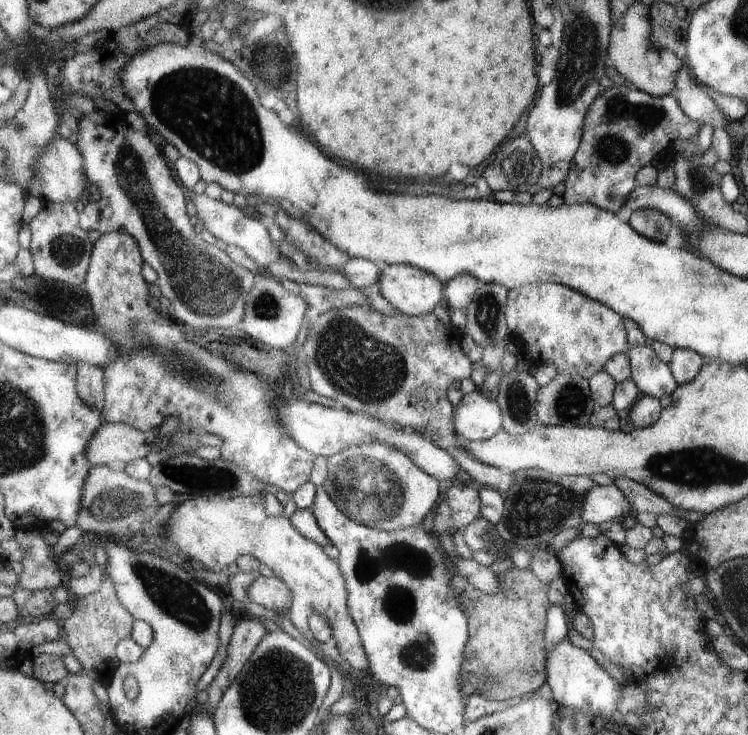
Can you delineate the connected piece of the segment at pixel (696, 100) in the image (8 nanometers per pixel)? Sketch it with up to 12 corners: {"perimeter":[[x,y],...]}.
{"perimeter":[[685,66],[672,90],[682,113],[697,124],[728,120]]}

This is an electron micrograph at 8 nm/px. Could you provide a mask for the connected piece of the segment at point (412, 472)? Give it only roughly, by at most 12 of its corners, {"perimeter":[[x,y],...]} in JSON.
{"perimeter":[[379,443],[327,456],[321,486],[356,523],[424,524],[439,481]]}

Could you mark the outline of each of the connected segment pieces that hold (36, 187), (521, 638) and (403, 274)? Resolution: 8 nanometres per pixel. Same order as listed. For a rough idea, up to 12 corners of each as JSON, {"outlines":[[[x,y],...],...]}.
{"outlines":[[[59,136],[38,159],[29,195],[76,203],[90,180],[78,144]],[[529,569],[456,598],[458,693],[511,702],[546,682],[547,585]],[[385,265],[378,293],[404,315],[431,313],[443,302],[432,274]]]}

